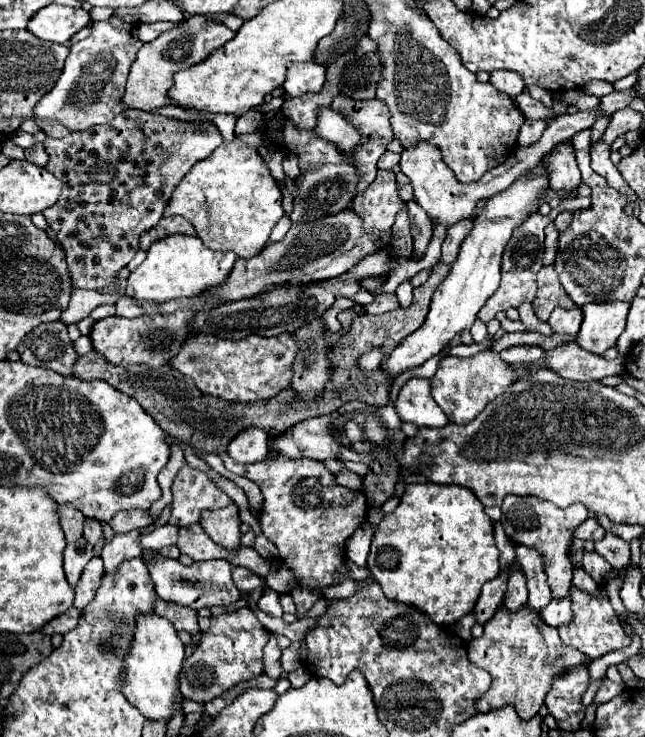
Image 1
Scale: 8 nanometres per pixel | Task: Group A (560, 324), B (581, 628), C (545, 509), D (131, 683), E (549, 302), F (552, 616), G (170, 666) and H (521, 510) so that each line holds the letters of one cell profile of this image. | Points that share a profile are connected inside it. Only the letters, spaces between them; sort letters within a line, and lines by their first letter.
A
B
C H
D G
E
F

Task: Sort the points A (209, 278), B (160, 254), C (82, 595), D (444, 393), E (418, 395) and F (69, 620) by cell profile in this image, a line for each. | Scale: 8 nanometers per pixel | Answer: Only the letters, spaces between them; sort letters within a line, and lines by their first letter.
A B
C
D
E
F

